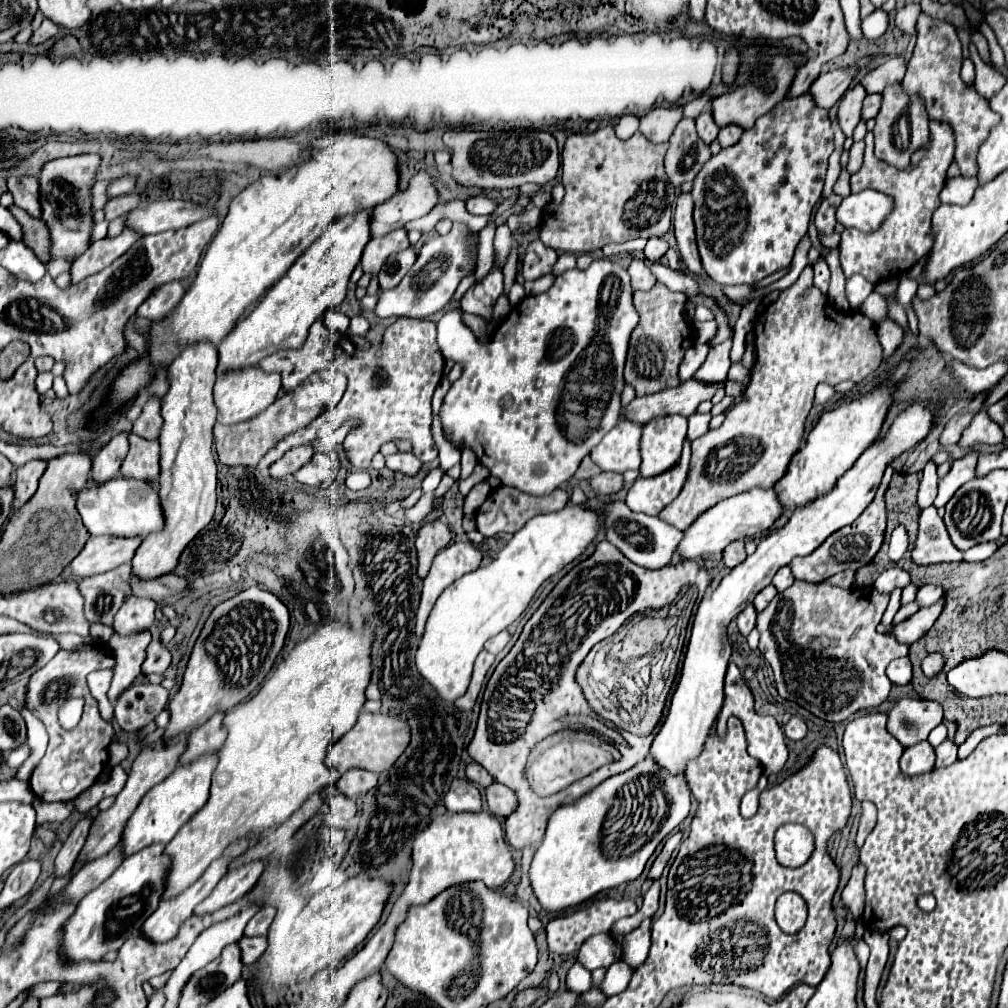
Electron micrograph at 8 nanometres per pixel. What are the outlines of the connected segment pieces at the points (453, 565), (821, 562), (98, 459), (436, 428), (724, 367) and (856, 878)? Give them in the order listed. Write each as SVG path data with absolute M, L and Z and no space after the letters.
M469 542L449 544L447 548L443 548L435 556L433 566L425 578L425 584L423 584L421 604L417 610L417 620L415 620L415 636L417 638L421 638L421 634L425 630L425 622L429 618L429 612L431 612L435 600L439 598L439 594L449 584L453 584L457 578L477 570L481 564L481 558L483 558L481 550L477 550Z
M887 468L885 470L885 480L881 482L881 488L877 490L873 502L865 508L865 512L851 526L845 526L845 528L837 530L835 534L831 534L813 554L803 556L803 558L795 558L789 564L795 580L805 580L805 582L811 582L811 584L819 584L819 582L827 580L829 576L833 576L837 572L843 572L847 568L859 568L861 564L869 564L875 558L875 554L881 548L883 534L885 534L885 524L887 524L885 490L891 482L891 474L893 474L893 468Z
M119 432L115 434L105 448L99 450L99 454L93 458L93 474L91 478L95 482L107 482L111 478L115 478L119 474L121 462L125 458L129 450L129 440L127 440L127 432Z
M433 416L432 434L439 451L439 467L446 473L451 467L460 463L461 452L452 447L452 445L443 438L441 422L437 416Z
M721 342L717 346L711 346L705 364L697 370L697 374L693 374L693 378L697 378L699 382L705 382L705 384L725 382L729 366L731 366L729 350L731 350L731 342Z
M857 864L853 866L853 874L851 874L851 880L849 884L845 886L843 890L843 902L847 904L847 908L851 910L851 914L855 918L861 916L861 912L864 911L865 906L865 872L863 872L863 864Z

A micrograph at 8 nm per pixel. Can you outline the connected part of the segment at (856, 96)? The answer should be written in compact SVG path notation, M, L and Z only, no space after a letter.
M857 84L857 86L849 88L843 94L841 102L839 102L837 122L839 122L839 126L841 126L841 130L843 130L843 134L847 138L853 134L855 126L861 120L861 102L863 102L863 98L865 98L865 90L863 90L861 84Z

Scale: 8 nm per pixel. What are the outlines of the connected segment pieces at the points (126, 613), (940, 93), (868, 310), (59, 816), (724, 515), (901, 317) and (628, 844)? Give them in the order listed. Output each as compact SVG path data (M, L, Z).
M129 596L119 608L119 612L115 614L115 624L113 624L115 632L131 634L137 630L151 628L153 618L155 618L155 608L157 604L149 598Z
M921 12L917 20L917 44L901 86L907 94L921 94L929 118L937 118L953 126L957 138L955 162L961 168L961 176L977 176L977 150L989 136L991 126L997 124L999 116L989 110L989 102L979 96L975 88L963 84L959 76L961 62L961 42L957 38L955 26Z
M873 292L873 294L863 302L861 312L863 312L865 316L869 316L873 322L881 322L881 318L887 316L887 300L885 300L881 294Z
M39 798L33 800L33 808L37 812L37 824L45 824L45 822L63 822L71 812L73 812L73 802L67 804L47 804L41 802Z
M773 486L771 488L753 488L743 494L731 496L727 500L719 502L717 506L709 508L685 530L685 538L679 544L679 554L685 560L695 560L705 554L721 554L725 550L725 546L729 546L733 540L747 538L747 536L759 534L763 530L769 530L779 520L781 514L783 514L783 508L781 508L781 502L779 502Z
M897 300L889 302L889 318L897 320L901 326L907 326L907 314L905 314L905 310L901 308L901 304Z
M651 756L641 760L637 766L607 778L593 792L581 796L573 804L559 806L551 818L545 832L545 838L535 852L529 878L535 896L539 898L545 910L563 910L577 906L601 890L609 890L621 884L627 884L641 876L647 860L655 848L689 816L691 810L691 792L687 780L681 774L669 774L665 766L651 762Z

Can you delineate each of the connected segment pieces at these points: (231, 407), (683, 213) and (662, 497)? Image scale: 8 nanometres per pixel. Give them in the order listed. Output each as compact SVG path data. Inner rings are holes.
M247 366L241 370L217 372L217 380L213 386L213 400L217 406L217 422L219 424L239 424L251 420L261 414L267 406L277 400L281 390L281 376L277 372L263 372L259 366Z
M681 194L677 198L675 214L673 214L673 228L677 236L677 246L685 268L693 274L705 274L701 268L697 244L695 244L695 226L693 226L693 198L691 194Z
M685 442L683 454L681 454L681 460L677 466L673 466L671 470L667 470L655 478L637 478L635 484L631 486L631 490L627 492L625 502L627 502L629 510L657 516L681 492L685 474L687 474L687 466L689 466L689 458L691 458L691 446L689 446L689 442Z

